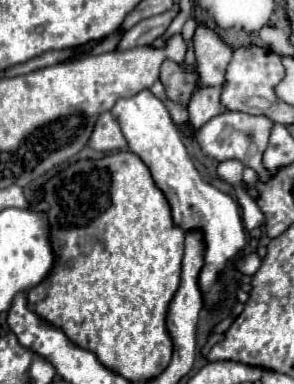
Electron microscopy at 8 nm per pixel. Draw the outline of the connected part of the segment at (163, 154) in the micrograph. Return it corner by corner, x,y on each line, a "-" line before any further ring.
141,90
139,94
131,98
121,98
111,108
111,116
121,126
121,132
127,140
127,148
135,152
149,166
155,184
167,196
175,224
181,226
183,230
201,228
205,232
207,250
205,250
205,266
199,274
199,284
201,284
201,292
205,296
207,306
217,304
223,298
219,272
245,246
245,232
243,232
243,224
241,224
235,200
219,192
217,188
213,188
209,182
201,178
201,174
193,166
193,160
189,158
181,142
179,130
175,128
169,116
169,110
149,90

